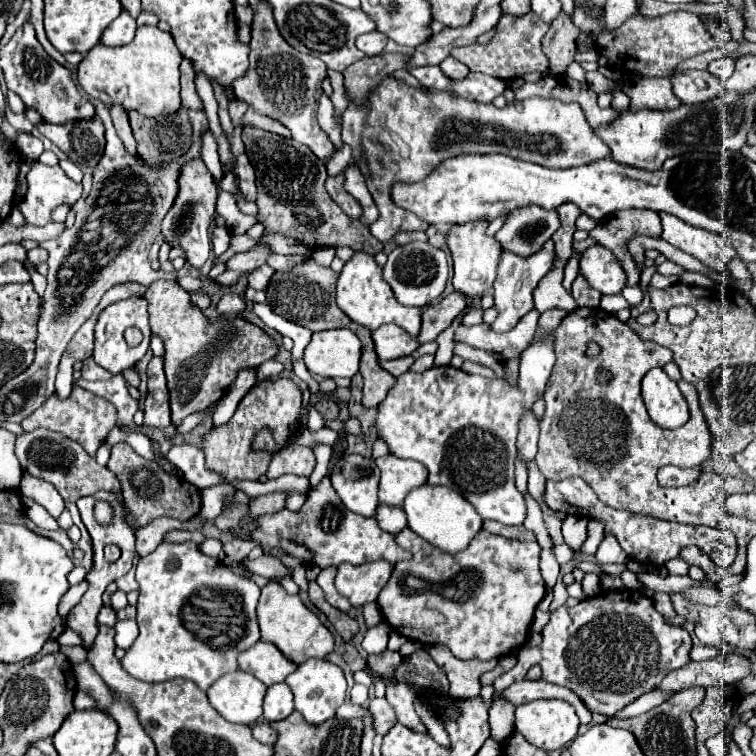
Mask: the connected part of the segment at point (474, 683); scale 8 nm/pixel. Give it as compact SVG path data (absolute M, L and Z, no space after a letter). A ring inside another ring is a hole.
M433 644L429 648L425 648L433 660L447 672L447 678L451 682L449 688L449 696L457 698L457 700L465 700L465 698L477 698L481 684L479 684L479 676L483 672L489 672L497 666L498 659L494 658L487 661L477 659L461 660L457 656L453 656L449 652L449 648L441 646L441 644Z

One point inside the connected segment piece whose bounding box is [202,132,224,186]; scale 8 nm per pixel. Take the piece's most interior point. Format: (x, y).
(210, 156)

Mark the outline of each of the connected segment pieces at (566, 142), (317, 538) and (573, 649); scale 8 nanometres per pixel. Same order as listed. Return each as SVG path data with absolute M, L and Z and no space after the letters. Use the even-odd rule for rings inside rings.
M385 78L379 86L375 86L375 88L369 92L365 106L369 108L369 110L367 110L367 116L365 116L365 110L361 110L361 104L355 104L355 102L351 102L349 108L343 112L343 142L345 142L347 146L351 146L351 150L353 150L353 160L355 160L355 164L361 168L363 176L367 178L367 188L369 188L369 192L373 194L373 200L375 200L375 204L377 204L377 208L379 208L379 218L369 226L369 230L371 230L371 234L373 234L377 240L381 240L381 242L391 240L393 234L397 234L397 232L401 232L401 230L427 230L427 228L429 228L429 224L425 224L425 222L423 222L421 218L417 218L413 212L403 210L403 208L397 208L397 206L393 204L393 200L391 200L391 186L397 184L397 182L403 182L403 184L419 182L419 180L427 178L427 176L429 176L443 160L447 160L447 158L455 158L455 156L463 156L463 154L507 154L507 156L511 156L511 158L525 160L525 162L535 162L535 164L541 164L541 166L545 166L545 168L573 168L573 166L591 164L593 160L601 160L601 158L609 156L607 144L603 144L603 142L593 134L593 130L591 130L591 126L587 124L581 108L579 108L577 104L573 104L573 102L561 102L561 100L553 100L553 98L527 98L527 100L521 100L521 102L515 100L515 102L507 104L505 108L495 108L493 104L471 102L471 100L465 100L463 96L457 96L457 94L451 94L451 92L441 92L441 90L427 90L427 92L425 92L425 90L411 88L411 86L403 84L403 82L397 82L395 78ZM485 128L493 128L493 130L495 130L495 140L489 142L489 140L483 140L483 138L479 136L479 132L485 130Z
M325 476L317 488L309 490L307 502L299 512L289 512L285 508L273 516L255 518L253 522L257 524L257 530L253 532L251 540L261 542L265 554L269 554L269 548L281 548L295 558L317 564L319 568L339 566L341 562L357 566L373 560L387 560L395 564L399 560L409 560L411 556L411 552L397 546L393 534L379 528L375 518L349 512L339 500L337 492L333 492L329 476Z
M621 590L621 592L603 592L595 598L587 598L579 602L573 608L559 606L555 612L551 612L549 624L543 628L543 642L535 648L521 648L515 668L505 672L493 682L493 704L489 708L489 724L491 724L491 738L501 742L507 738L507 734L513 732L513 704L503 698L503 690L507 690L511 684L525 680L525 674L531 666L541 666L543 680L561 684L565 688L573 688L573 692L579 692L581 700L585 700L585 706L591 712L599 712L605 716L613 716L617 710L627 706L629 702L637 700L645 692L655 690L655 686L667 676L667 672L677 670L689 662L689 650L691 650L691 636L681 626L669 626L663 616L655 610L653 600L645 596L641 590Z

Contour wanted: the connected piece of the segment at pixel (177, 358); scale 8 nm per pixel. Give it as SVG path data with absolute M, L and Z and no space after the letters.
M157 280L147 286L145 300L149 302L149 320L155 334L159 334L165 342L165 374L167 388L171 394L171 424L181 426L183 418L195 410L203 410L213 402L219 402L227 388L237 378L239 370L257 368L261 362L277 356L279 348L271 336L267 336L259 326L247 322L241 316L223 314L215 322L211 322L201 310L189 304L189 292L183 290L175 280Z

